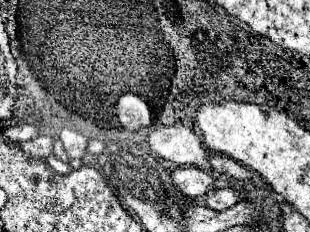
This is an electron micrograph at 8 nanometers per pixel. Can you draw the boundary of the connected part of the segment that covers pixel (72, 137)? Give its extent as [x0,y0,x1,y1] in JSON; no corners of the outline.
[60,129,88,159]

